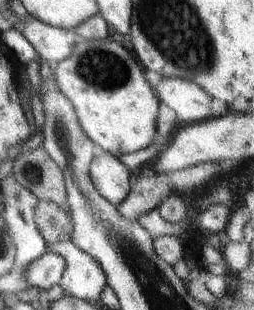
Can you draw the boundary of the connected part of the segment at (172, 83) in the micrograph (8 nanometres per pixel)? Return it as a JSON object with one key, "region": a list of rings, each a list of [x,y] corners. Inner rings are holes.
{"region":[[[164,77],[155,94],[160,102],[177,113],[177,120],[191,123],[212,118],[212,99],[192,81]]]}

